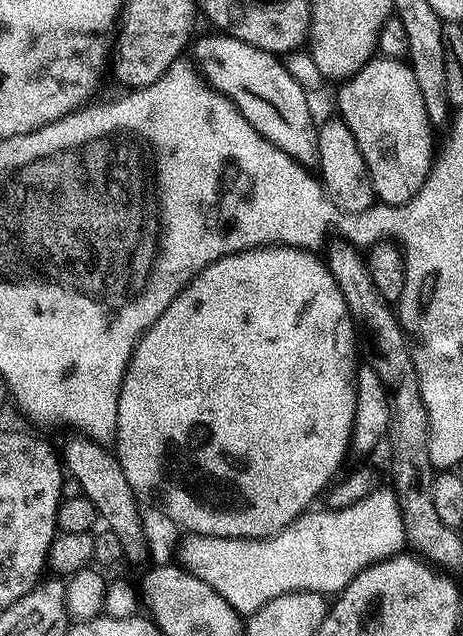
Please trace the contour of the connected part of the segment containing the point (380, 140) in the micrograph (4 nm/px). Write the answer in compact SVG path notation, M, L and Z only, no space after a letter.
M375 58L339 88L342 88L338 92L338 108L342 111L339 112L340 118L352 130L356 144L360 146L360 154L364 154L375 197L383 204L407 204L418 193L420 186L424 186L436 159L436 128L428 118L424 94L420 94L416 74L412 74L409 63L402 60Z

